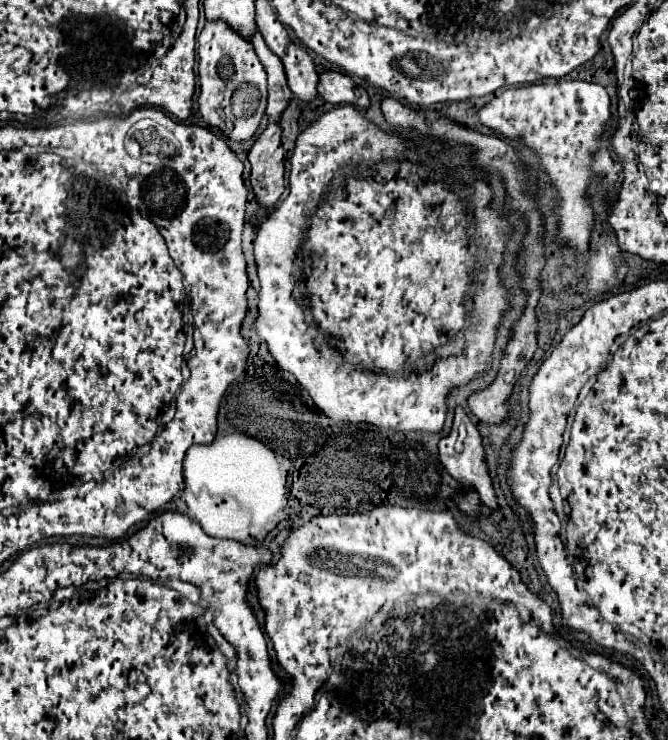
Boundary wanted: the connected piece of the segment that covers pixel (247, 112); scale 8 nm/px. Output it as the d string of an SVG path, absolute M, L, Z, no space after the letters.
M208 20L204 30L198 36L198 80L202 88L200 98L198 98L202 118L210 126L220 128L230 140L244 142L252 138L266 110L266 70L260 64L252 44L224 20Z

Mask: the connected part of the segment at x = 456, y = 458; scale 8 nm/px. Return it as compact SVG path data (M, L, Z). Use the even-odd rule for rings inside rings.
M460 406L456 408L452 432L450 432L446 438L442 438L442 440L440 440L438 448L440 448L440 462L444 464L446 472L448 472L456 482L460 482L464 488L470 488L470 490L478 492L478 496L480 496L480 500L482 500L482 504L484 504L484 506L488 506L488 508L496 510L496 508L498 508L498 500L496 500L496 492L494 492L492 478L490 478L490 474L488 474L486 450L484 450L484 446L482 446L482 436L480 436L480 432L476 430L474 422L466 416L464 408L460 408ZM460 424L464 424L464 426L466 426L466 430L468 430L468 436L466 436L466 440L464 440L464 452L462 452L462 454L458 454L458 452L454 450L454 442L456 442L456 438L458 438L458 426L460 426Z

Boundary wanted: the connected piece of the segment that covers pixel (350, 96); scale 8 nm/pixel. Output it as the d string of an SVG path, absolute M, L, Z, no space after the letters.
M326 70L320 74L318 94L330 104L354 104L358 108L368 108L368 92L364 88L356 88L352 76L336 70Z

